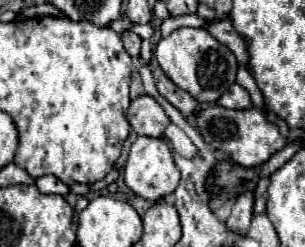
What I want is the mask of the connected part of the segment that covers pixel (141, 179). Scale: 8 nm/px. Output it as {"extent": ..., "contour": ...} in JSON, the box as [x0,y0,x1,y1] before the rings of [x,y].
{"extent":[123,137,179,201],"contour":[[[137,137],[135,143],[131,145],[129,159],[125,163],[125,173],[123,173],[125,185],[139,197],[147,201],[159,201],[165,195],[173,193],[179,183],[179,171],[173,161],[171,149],[163,139],[157,137]]]}

